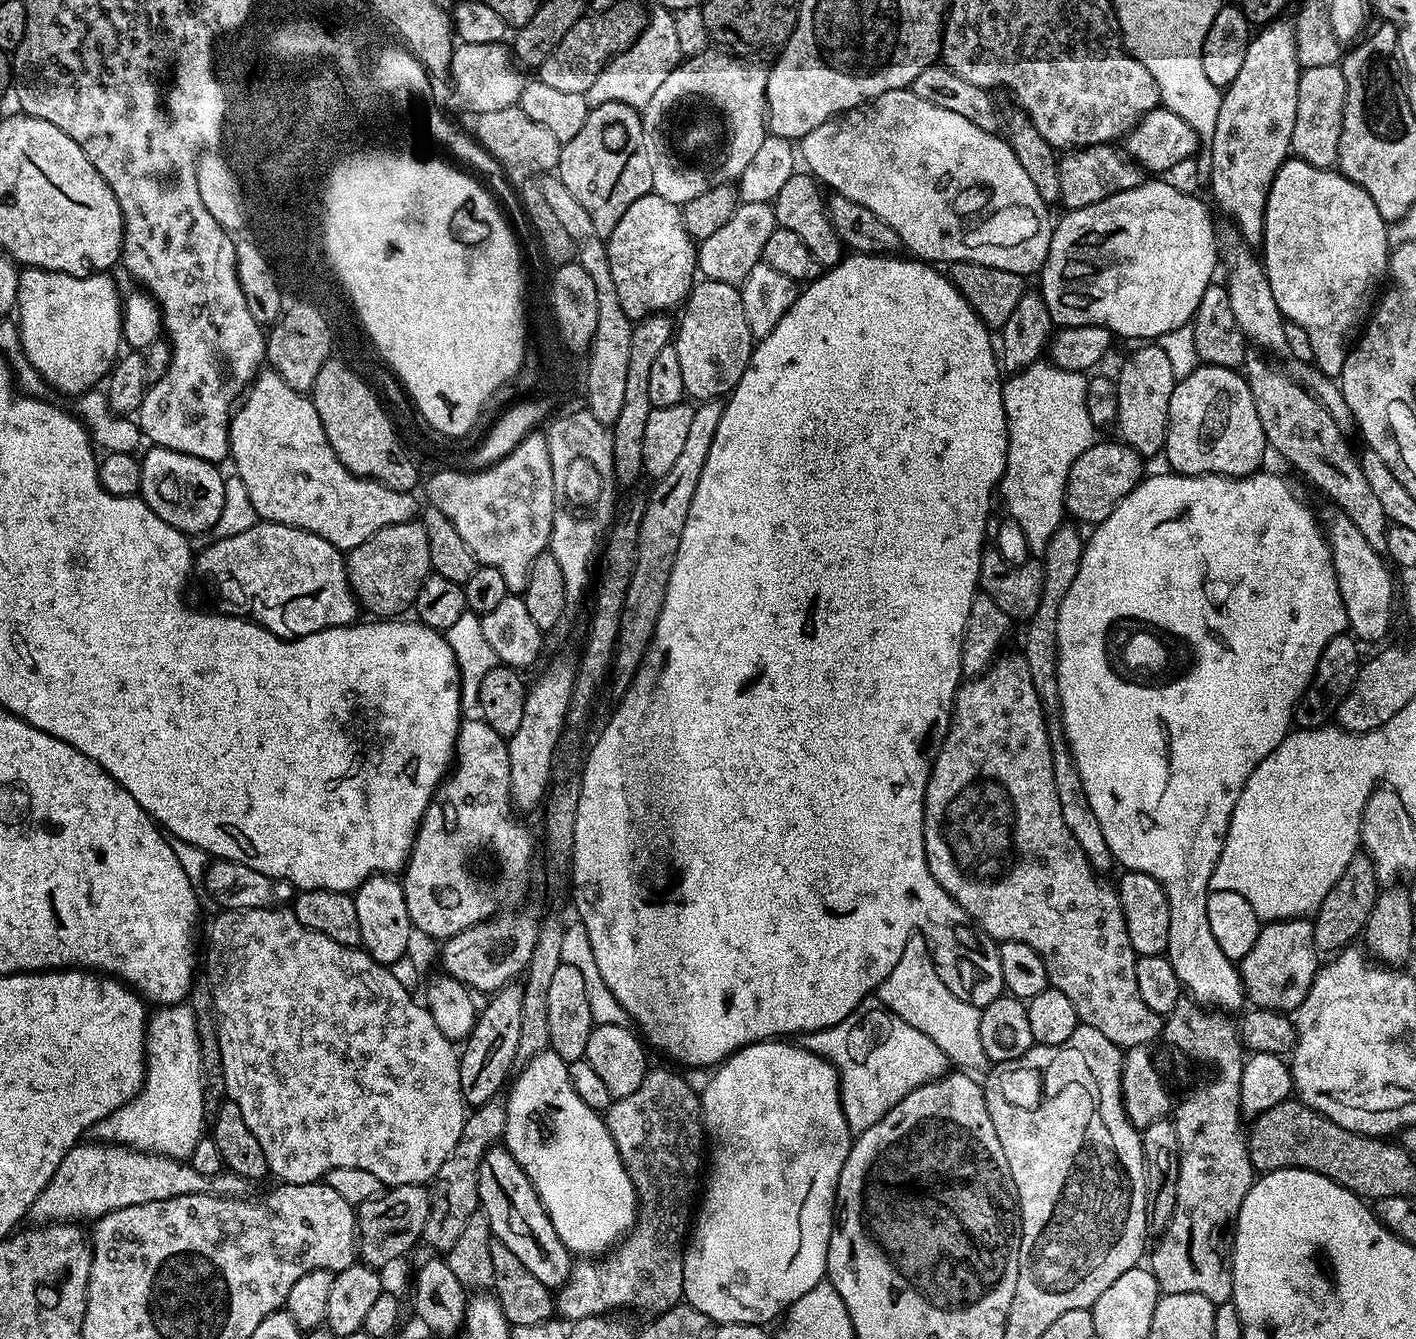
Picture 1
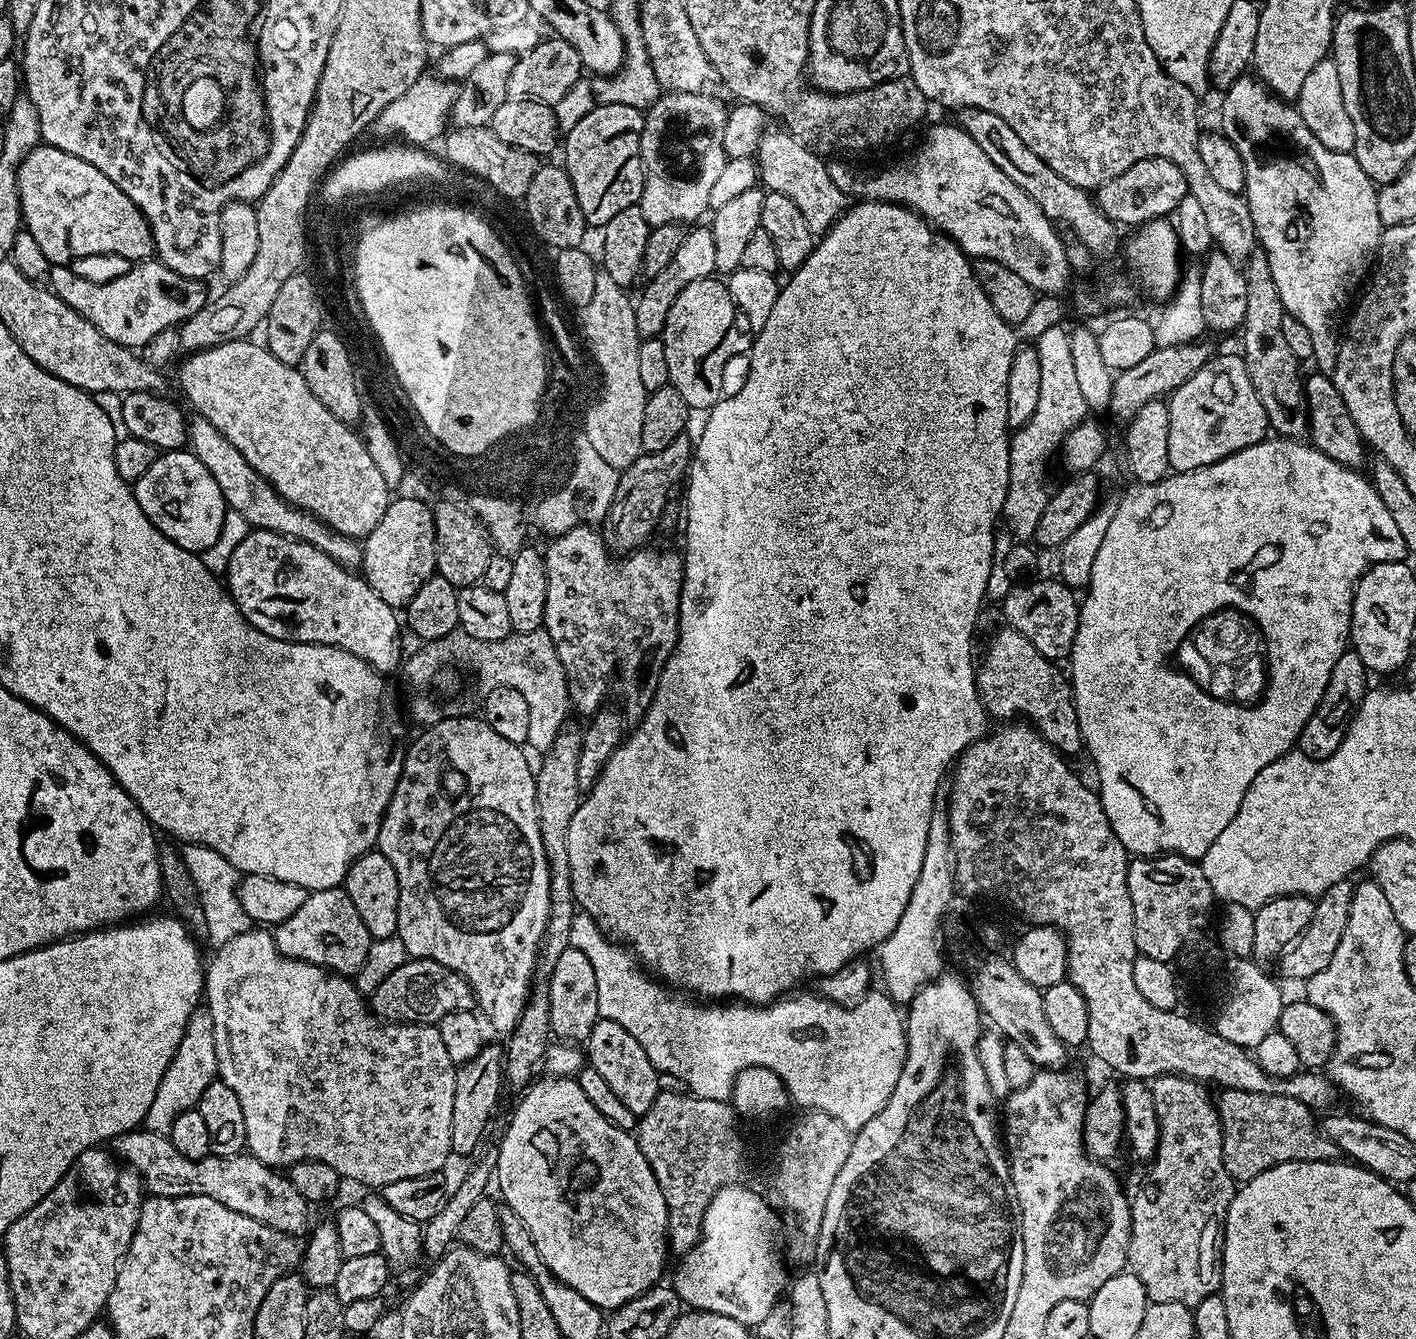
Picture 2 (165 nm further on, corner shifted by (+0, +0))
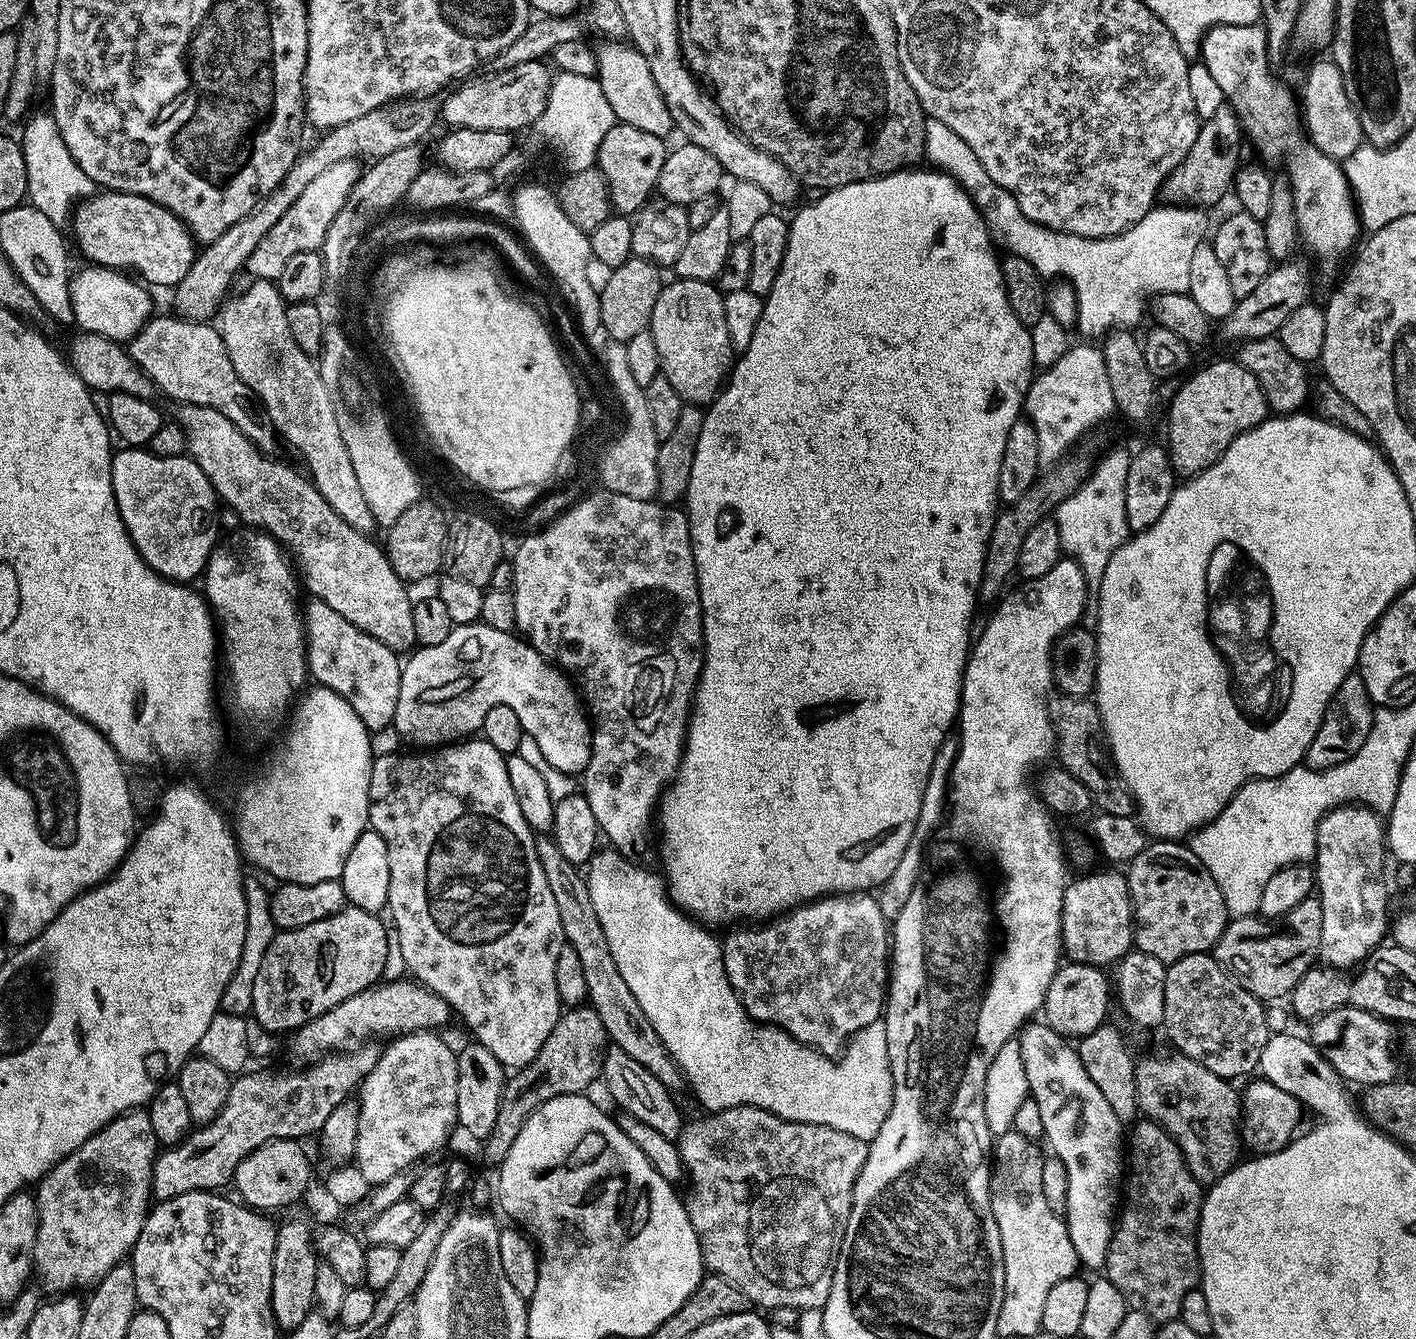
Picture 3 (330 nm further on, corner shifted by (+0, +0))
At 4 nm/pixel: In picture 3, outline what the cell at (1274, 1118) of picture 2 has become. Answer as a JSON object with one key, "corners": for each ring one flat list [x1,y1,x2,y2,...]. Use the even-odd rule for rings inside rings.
{"corners":[[1168,1050,1165,1056,1148,1056,1136,1066,1140,1112,1175,1138,1188,1168,1201,1182,1207,1181,1207,1176,1226,1175,1241,1159,1242,1096,1232,1087,1233,1081,1175,1050]]}

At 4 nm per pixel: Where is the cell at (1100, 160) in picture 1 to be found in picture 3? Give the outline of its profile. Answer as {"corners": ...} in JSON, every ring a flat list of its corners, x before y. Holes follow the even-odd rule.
{"corners":[[1228,106,1217,109,1213,116,1201,123,1196,141,1184,155,1184,160,1164,177,1163,199,1167,203,1181,206,1218,203,1223,198,1224,191,1233,187,1234,175,1241,163,1240,140,1242,141,1242,129,1235,112]]}

